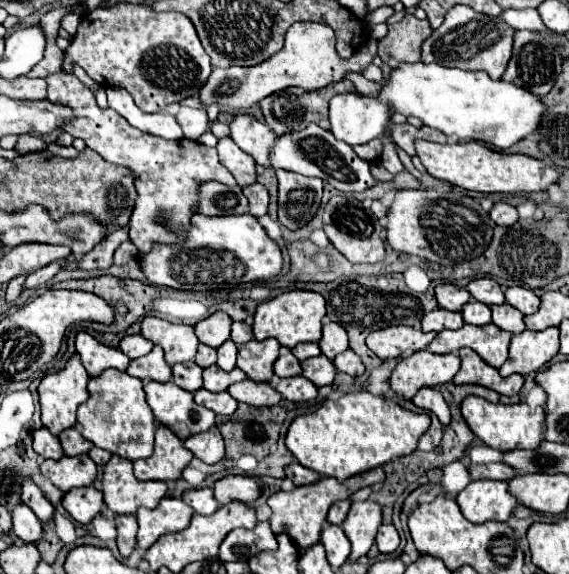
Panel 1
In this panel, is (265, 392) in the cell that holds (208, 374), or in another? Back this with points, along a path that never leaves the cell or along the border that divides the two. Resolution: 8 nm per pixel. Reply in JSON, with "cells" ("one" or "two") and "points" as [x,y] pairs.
{"cells":"two","points":[[227,391],[227,389],[229,389],[229,387],[233,385],[233,383],[238,383],[239,381],[244,381],[248,378]]}

